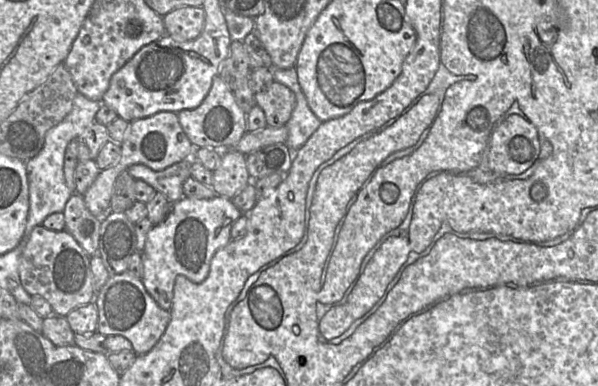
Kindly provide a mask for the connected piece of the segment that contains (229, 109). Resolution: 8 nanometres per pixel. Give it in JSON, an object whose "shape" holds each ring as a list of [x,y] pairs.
{"shape":[[[215,76],[203,102],[195,109],[177,112],[179,123],[190,142],[201,148],[231,147],[246,133],[246,113],[237,105],[230,86]]]}

